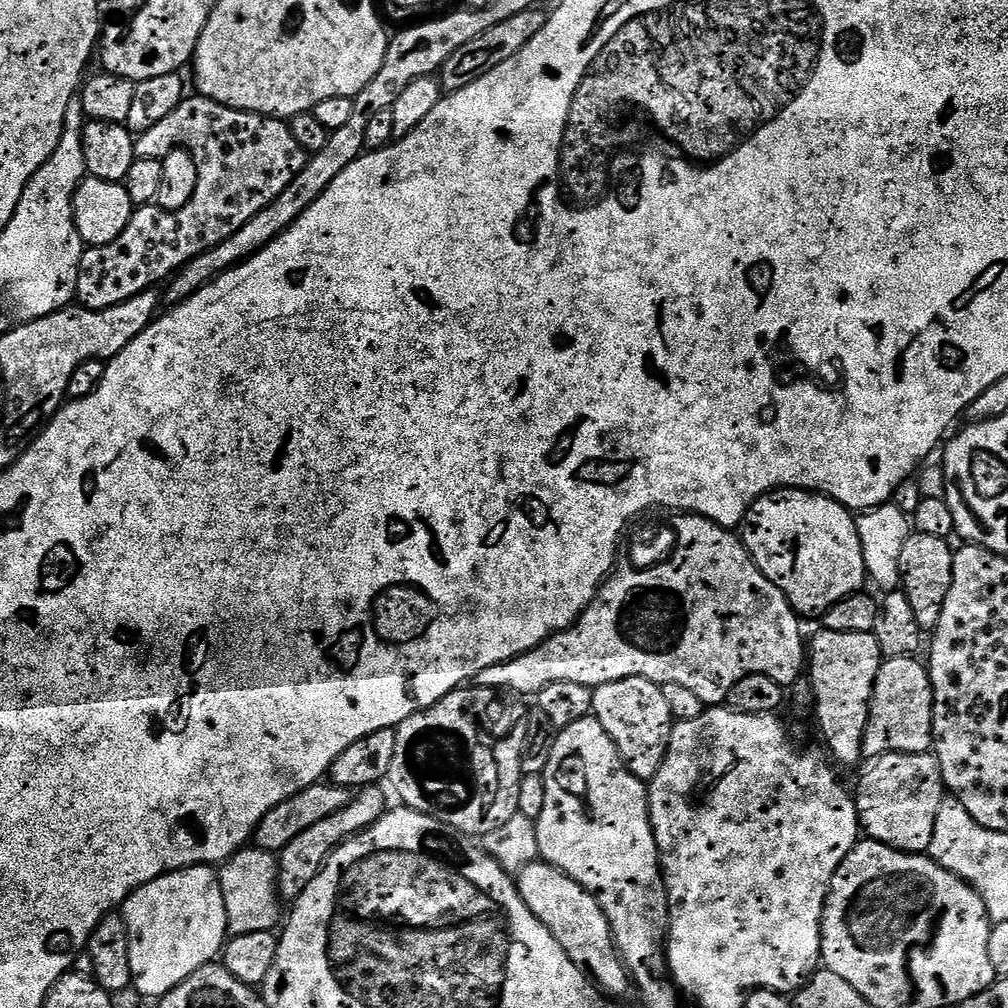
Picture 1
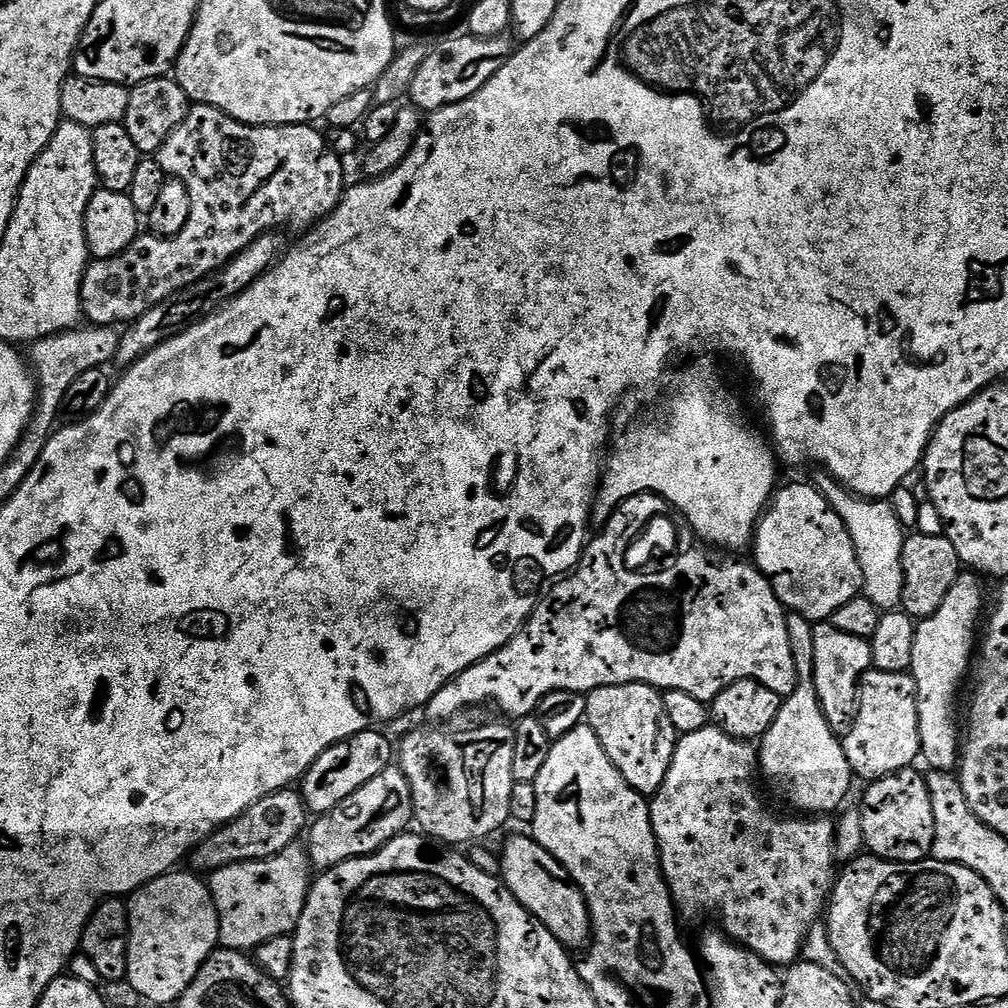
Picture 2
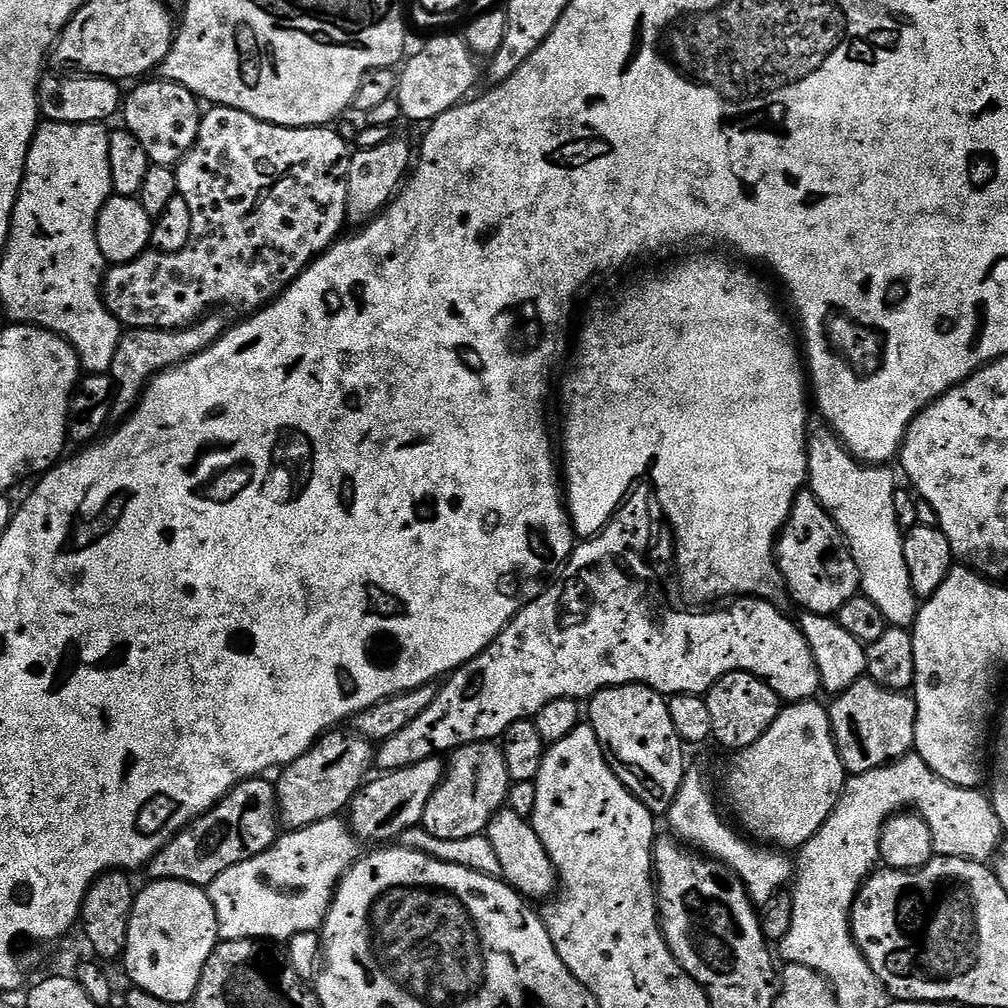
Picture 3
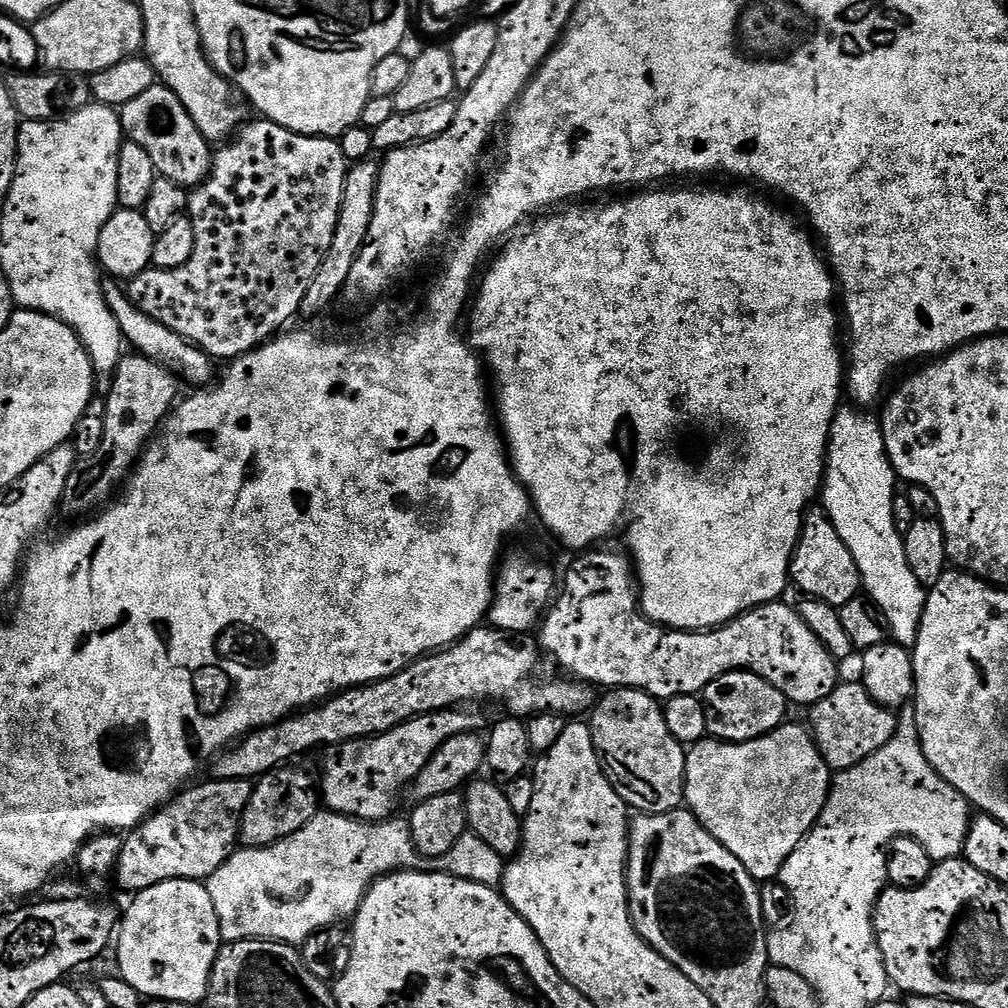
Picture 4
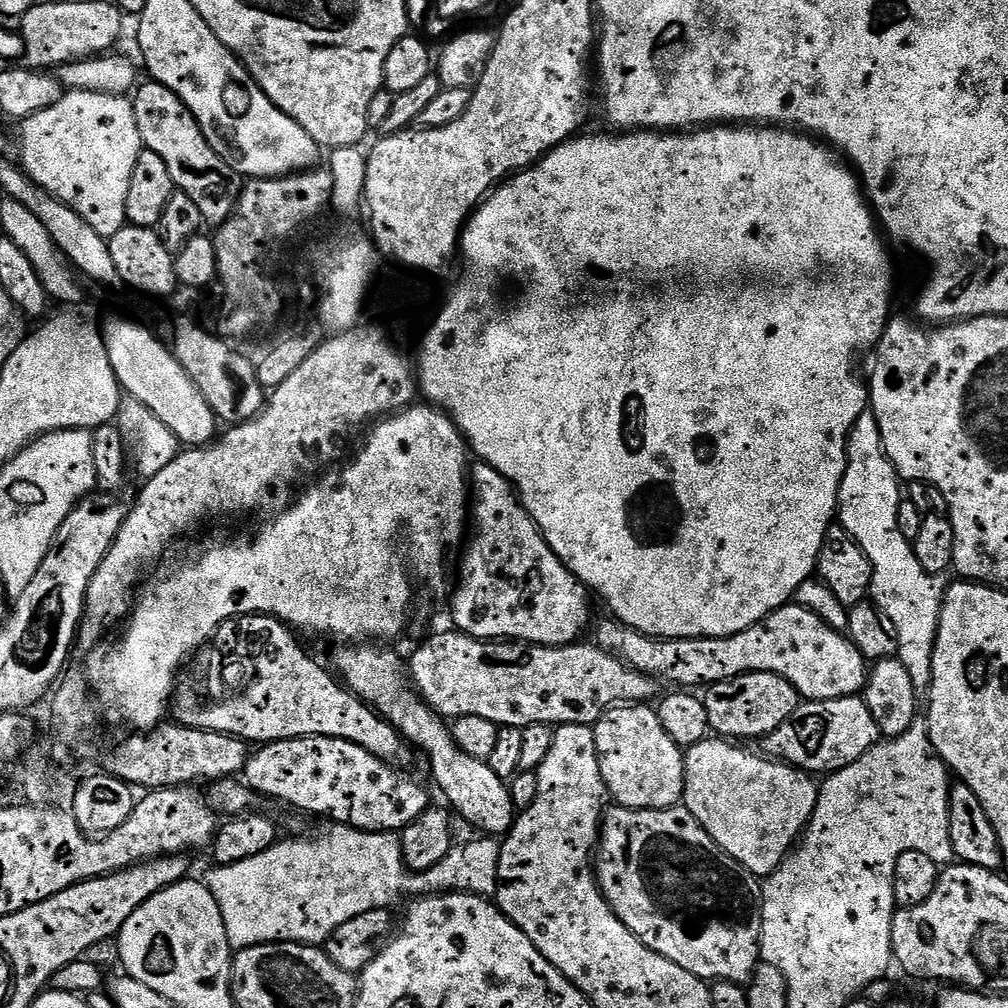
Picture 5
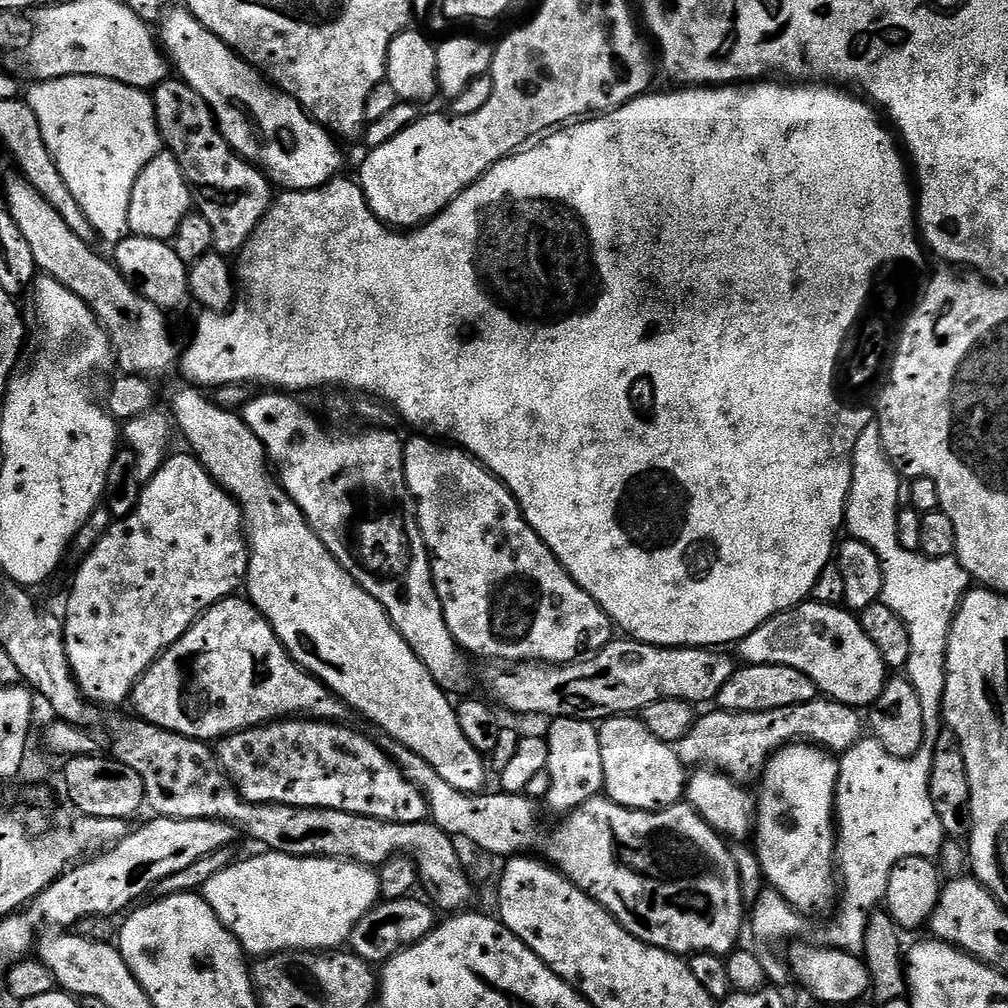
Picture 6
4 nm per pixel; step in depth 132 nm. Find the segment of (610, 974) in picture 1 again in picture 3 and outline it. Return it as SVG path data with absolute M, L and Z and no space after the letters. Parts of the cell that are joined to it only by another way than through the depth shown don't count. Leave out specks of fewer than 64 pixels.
M505 806L488 823L486 835L490 846L494 846L494 851L498 853L503 879L512 889L519 892L521 897L532 902L544 902L557 891L556 867L552 865L550 854L546 854L546 846L542 846L542 838L538 838L529 821L523 820L518 814L514 814L511 808Z

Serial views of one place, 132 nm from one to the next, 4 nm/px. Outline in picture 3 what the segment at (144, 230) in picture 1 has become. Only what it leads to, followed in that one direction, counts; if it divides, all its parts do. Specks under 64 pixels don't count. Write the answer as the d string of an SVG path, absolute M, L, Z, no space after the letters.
M219 106L209 107L201 115L198 138L194 146L184 155L180 163L175 165L178 195L186 198L186 206L190 206L190 242L186 242L186 246L182 246L182 250L177 252L149 250L125 264L111 265L104 273L104 282L100 285L100 296L104 300L106 310L114 314L117 322L128 330L134 328L187 328L188 325L195 324L209 310L216 310L224 306L220 304L241 308L244 314L259 312L261 308L277 300L287 290L289 284L294 283L311 266L312 261L317 260L323 252L328 251L345 231L343 228L346 228L347 221L347 171L350 168L353 153L349 141L343 140L339 131L332 126L283 128L277 124L254 118L242 110Z

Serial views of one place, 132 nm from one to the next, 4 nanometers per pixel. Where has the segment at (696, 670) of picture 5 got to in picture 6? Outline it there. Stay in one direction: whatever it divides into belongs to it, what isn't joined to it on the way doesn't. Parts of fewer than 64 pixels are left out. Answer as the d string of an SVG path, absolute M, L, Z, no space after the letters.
M805 602L789 612L780 612L758 626L758 630L751 632L745 640L739 641L739 648L739 659L745 665L777 664L802 670L802 674L806 674L806 678L814 682L817 693L823 694L827 699L837 700L839 704L849 704L857 710L867 709L878 699L890 676L889 669L882 662L882 654L878 654L878 646L874 646L874 642L866 638L866 630L862 630L859 619L851 611L834 604Z

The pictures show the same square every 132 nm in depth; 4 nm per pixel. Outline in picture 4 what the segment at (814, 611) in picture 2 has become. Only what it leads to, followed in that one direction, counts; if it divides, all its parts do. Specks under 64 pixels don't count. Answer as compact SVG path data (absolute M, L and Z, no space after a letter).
M813 506L804 514L800 540L796 544L796 553L792 555L790 580L804 595L826 602L837 610L861 595L860 571L854 562L854 554L850 554L846 542L838 538L838 530L834 530L823 507Z

